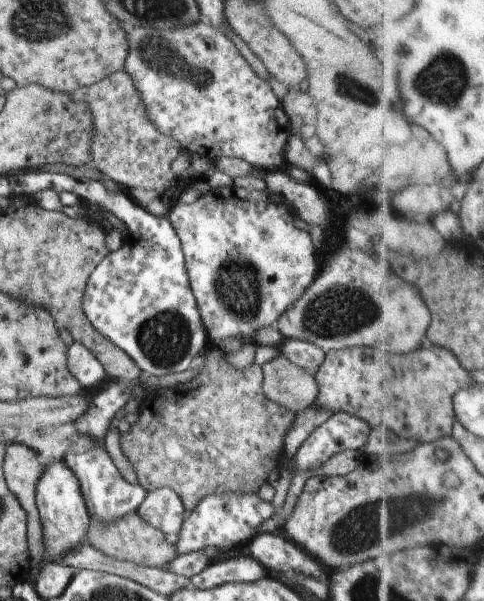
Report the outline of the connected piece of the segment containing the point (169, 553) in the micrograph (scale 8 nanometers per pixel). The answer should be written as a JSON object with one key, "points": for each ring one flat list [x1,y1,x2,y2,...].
{"points":[[137,511,126,513,122,519,110,523,110,525,102,525,98,521,90,521,86,540,92,547,110,557,124,561,128,560,138,565,162,568,162,565,170,563,178,555,174,544,166,541,165,534,146,523]]}

